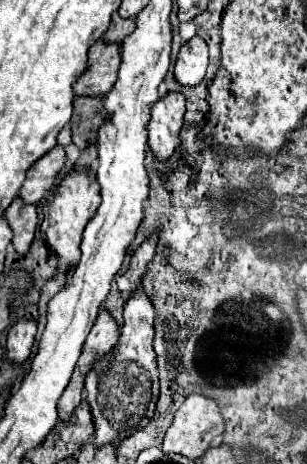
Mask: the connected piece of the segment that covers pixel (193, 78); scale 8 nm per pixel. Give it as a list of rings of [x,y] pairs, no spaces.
[[[192,37],[188,43],[180,47],[174,67],[174,79],[184,87],[194,87],[204,79],[206,67],[208,67],[208,47],[204,39]]]

